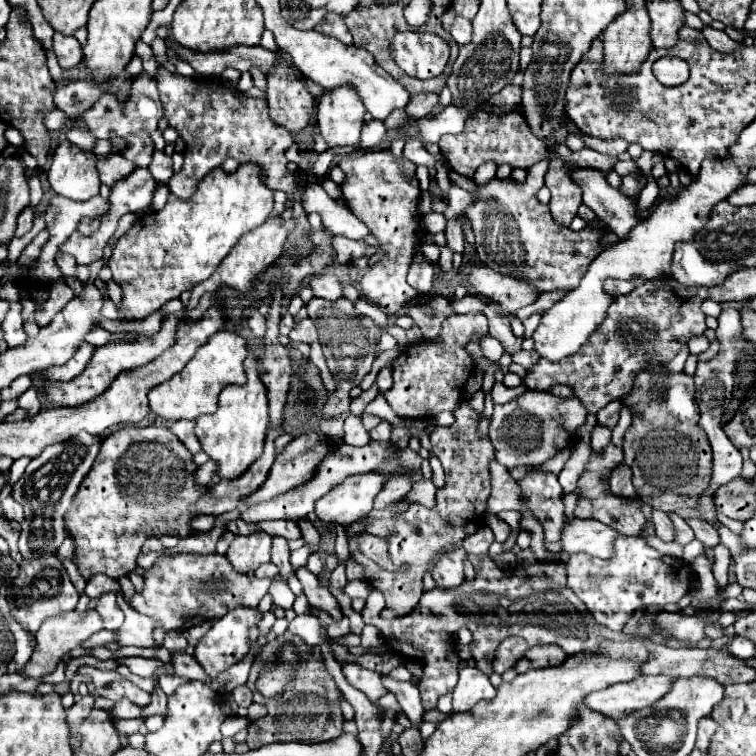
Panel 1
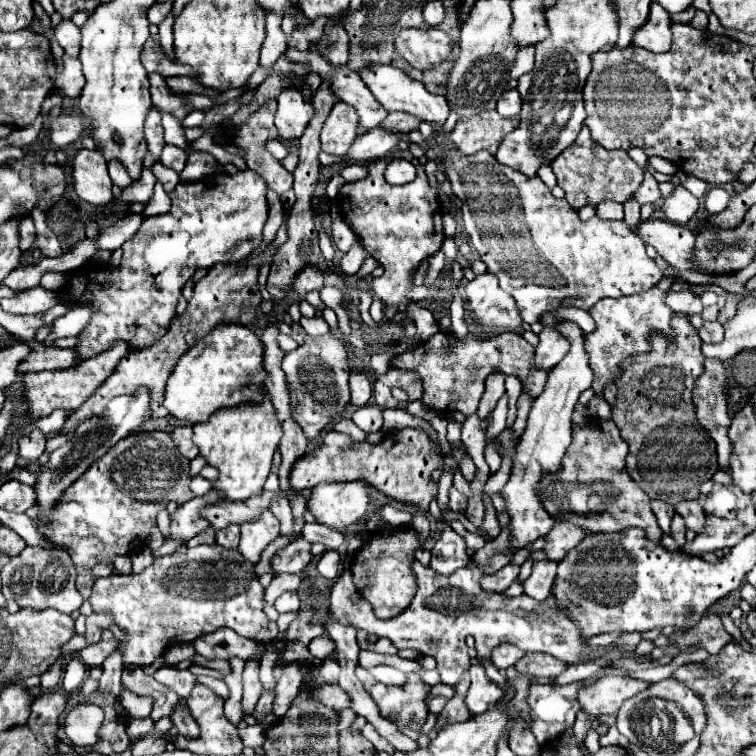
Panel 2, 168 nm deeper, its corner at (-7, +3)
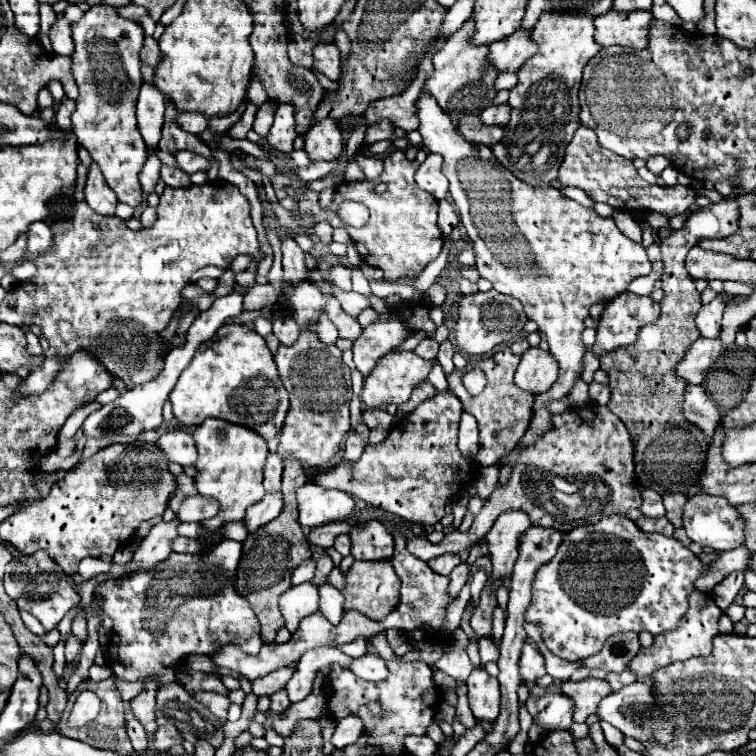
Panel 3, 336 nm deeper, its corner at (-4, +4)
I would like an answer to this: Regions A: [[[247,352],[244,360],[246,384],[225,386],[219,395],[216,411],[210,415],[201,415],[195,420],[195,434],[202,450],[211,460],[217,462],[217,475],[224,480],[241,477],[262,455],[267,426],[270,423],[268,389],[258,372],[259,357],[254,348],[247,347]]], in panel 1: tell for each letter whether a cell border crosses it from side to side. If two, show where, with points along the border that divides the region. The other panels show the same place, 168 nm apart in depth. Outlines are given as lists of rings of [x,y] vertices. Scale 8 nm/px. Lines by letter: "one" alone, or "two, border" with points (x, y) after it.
A: one

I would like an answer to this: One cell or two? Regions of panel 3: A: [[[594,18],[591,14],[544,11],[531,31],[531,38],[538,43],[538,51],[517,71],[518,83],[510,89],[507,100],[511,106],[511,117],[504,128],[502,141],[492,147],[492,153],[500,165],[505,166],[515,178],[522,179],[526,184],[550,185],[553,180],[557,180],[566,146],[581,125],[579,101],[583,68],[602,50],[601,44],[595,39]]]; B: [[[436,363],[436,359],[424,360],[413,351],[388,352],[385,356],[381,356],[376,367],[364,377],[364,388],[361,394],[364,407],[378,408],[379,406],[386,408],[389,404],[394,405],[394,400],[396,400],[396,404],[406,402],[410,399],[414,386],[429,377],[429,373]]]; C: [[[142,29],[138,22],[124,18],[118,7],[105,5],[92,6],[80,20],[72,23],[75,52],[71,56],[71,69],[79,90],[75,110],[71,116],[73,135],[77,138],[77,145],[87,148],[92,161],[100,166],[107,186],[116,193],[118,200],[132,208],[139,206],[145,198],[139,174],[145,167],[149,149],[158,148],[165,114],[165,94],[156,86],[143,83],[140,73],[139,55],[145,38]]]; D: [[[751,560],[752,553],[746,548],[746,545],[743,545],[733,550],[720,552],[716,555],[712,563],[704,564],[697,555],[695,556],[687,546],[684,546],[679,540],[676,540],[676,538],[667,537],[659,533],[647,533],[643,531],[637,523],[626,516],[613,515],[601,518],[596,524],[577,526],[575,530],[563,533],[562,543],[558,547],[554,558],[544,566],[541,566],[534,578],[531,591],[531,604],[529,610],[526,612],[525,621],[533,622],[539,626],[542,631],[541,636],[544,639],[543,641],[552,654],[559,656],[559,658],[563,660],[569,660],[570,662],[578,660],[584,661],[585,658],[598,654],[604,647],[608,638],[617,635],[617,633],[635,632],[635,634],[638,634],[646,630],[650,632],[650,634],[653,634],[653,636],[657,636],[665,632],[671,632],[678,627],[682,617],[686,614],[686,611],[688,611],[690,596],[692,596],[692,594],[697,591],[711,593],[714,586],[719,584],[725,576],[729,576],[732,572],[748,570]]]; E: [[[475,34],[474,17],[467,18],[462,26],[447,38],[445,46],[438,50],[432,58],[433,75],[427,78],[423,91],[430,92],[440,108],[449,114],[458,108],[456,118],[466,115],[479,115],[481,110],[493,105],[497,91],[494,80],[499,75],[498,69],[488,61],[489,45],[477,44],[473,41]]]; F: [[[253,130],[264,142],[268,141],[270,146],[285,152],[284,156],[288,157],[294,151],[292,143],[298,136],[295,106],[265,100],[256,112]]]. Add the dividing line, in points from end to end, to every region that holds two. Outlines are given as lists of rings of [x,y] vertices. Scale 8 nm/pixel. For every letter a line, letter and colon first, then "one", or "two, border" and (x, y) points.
A: one
B: one
C: two, border (142, 82), (135, 101), (135, 118), (139, 134), (148, 149)
D: two, border (710, 563), (709, 568), (695, 583), (697, 590)
E: one
F: two, border (277, 103), (272, 123), (263, 139)

